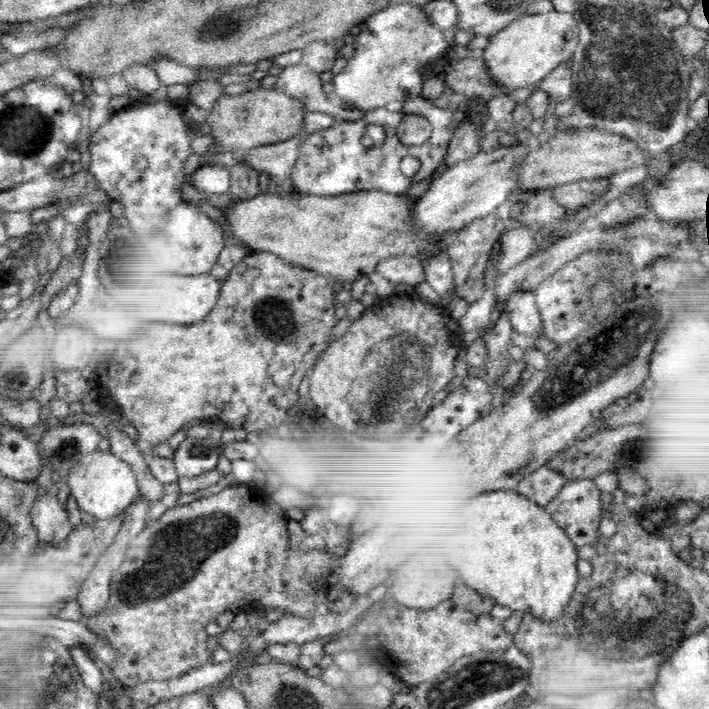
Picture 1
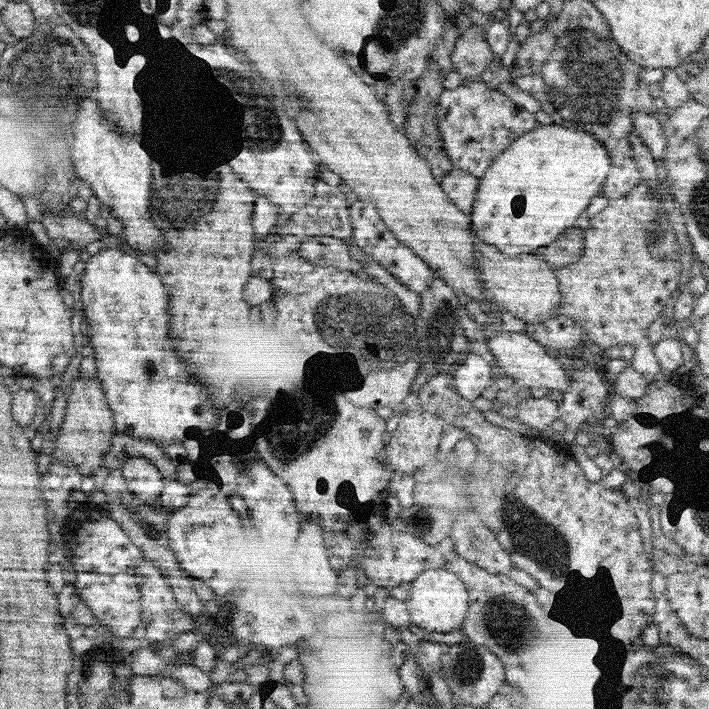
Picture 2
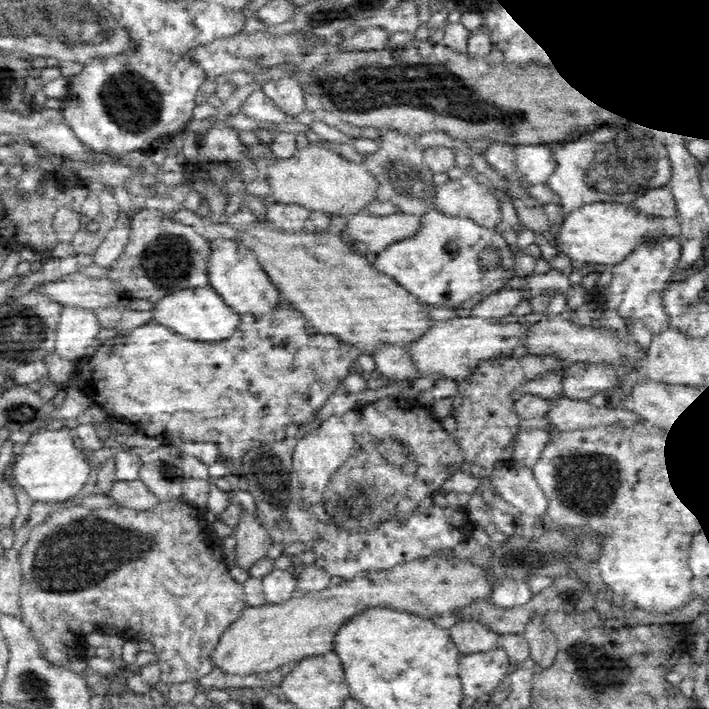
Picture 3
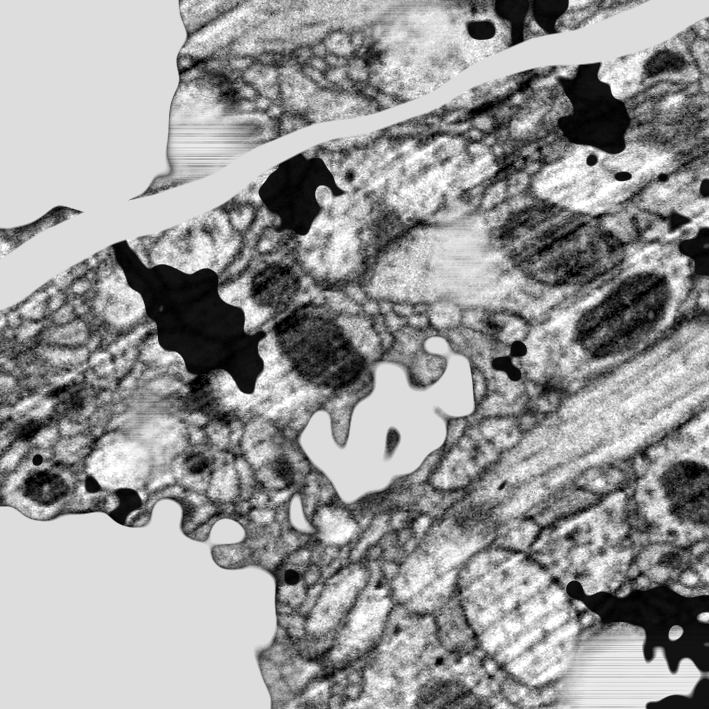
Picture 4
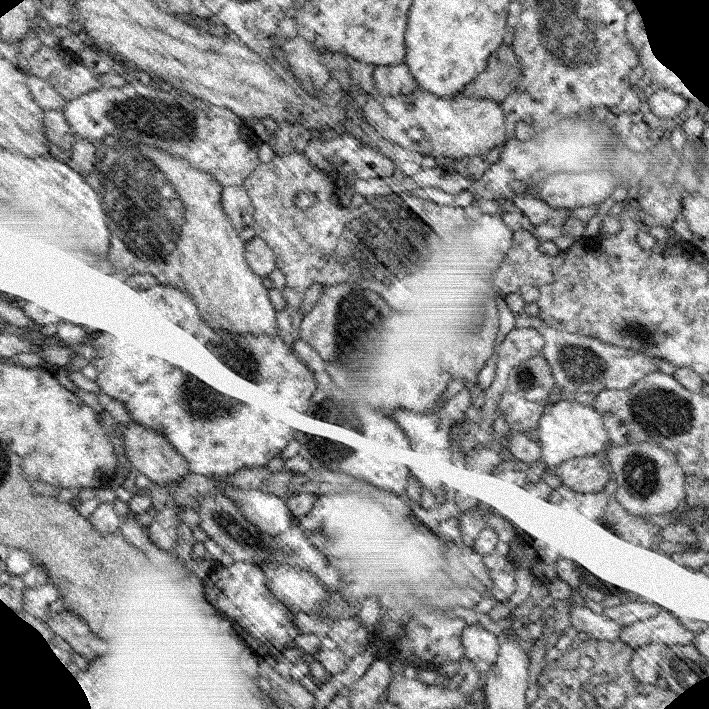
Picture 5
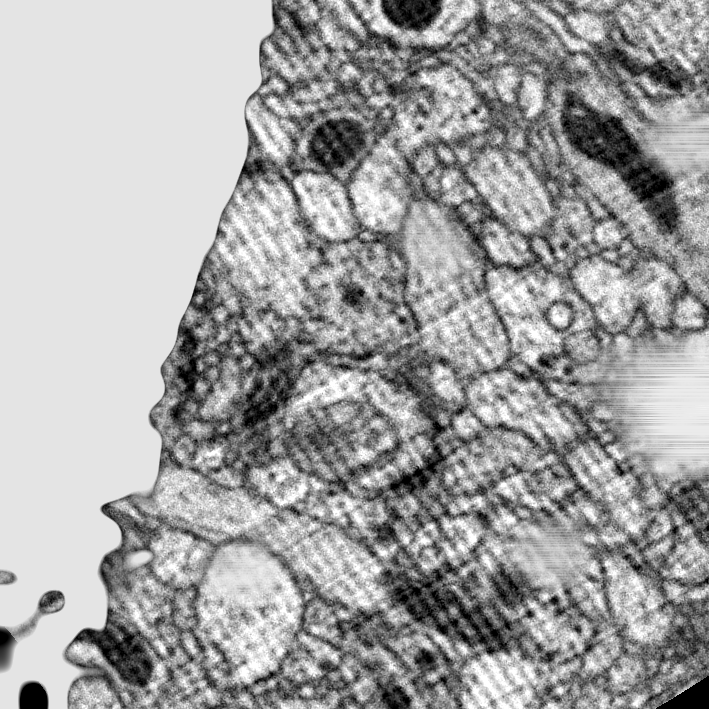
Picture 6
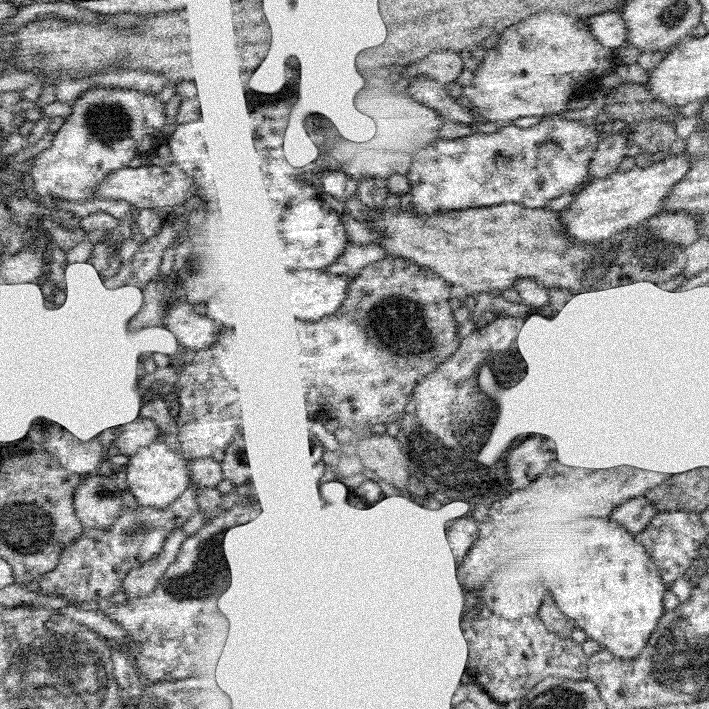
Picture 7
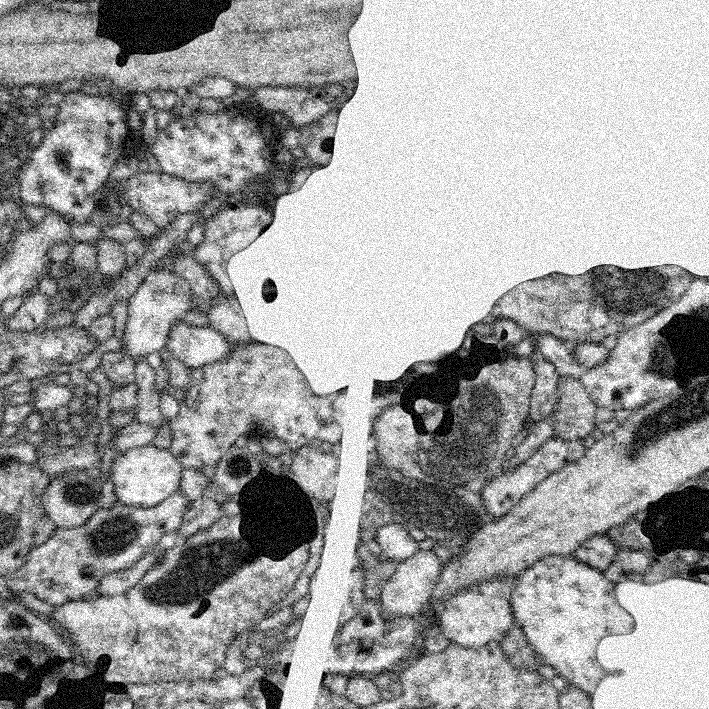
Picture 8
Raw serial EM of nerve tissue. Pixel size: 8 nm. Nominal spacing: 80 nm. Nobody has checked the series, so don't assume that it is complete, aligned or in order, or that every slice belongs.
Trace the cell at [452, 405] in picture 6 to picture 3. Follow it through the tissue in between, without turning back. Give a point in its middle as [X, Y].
[397, 365]

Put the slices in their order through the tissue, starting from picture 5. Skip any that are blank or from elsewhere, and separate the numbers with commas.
5, 4, 2, 8, 7, 1, 6, 3

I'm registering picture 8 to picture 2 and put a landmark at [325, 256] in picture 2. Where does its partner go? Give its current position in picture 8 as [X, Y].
[538, 410]

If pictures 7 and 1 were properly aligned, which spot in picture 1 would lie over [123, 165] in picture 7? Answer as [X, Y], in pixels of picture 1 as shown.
[41, 173]

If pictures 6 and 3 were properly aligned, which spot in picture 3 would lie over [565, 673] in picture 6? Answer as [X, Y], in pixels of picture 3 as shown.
[689, 519]

